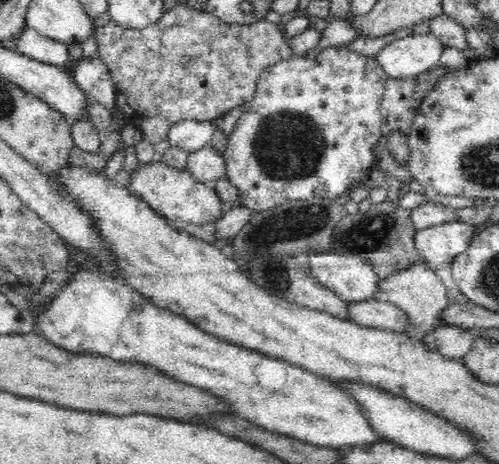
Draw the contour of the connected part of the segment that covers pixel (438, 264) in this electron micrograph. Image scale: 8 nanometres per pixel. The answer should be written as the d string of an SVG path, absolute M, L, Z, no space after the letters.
M450 221L438 226L431 226L425 230L416 230L415 244L420 256L420 263L425 263L434 272L448 269L453 260L470 248L471 241L475 238L475 228L463 222Z

